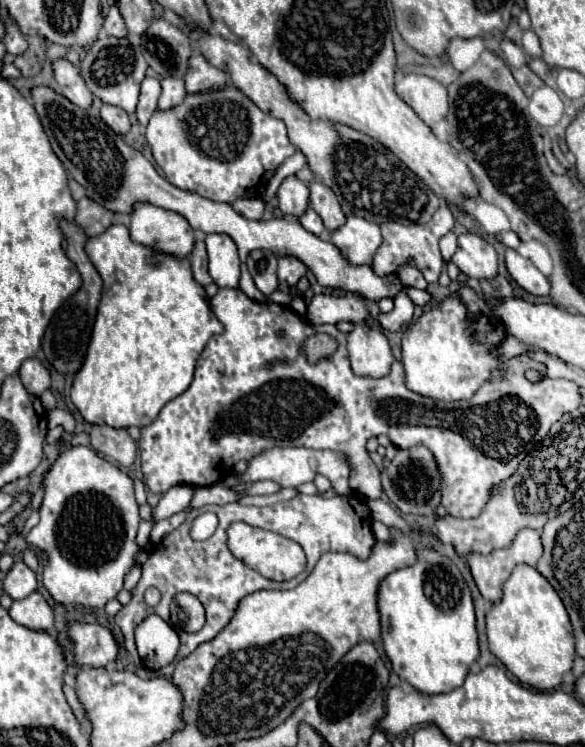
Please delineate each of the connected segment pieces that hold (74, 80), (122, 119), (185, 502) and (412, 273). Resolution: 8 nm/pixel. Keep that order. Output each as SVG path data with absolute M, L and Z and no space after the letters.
M56 59L52 61L52 71L54 71L54 79L60 87L60 93L70 99L74 105L78 107L90 107L92 103L92 93L86 87L80 69L76 65L72 65L68 59Z
M104 103L100 109L100 117L104 119L104 123L108 123L108 127L112 127L112 131L116 131L118 135L124 135L130 129L130 119L128 113L120 107L108 105Z
M174 485L170 491L166 491L158 501L158 521L168 519L180 511L186 511L190 507L194 491L196 487L192 485Z
M404 263L404 265L400 265L398 271L396 271L396 275L400 277L400 281L402 281L404 285L418 287L418 289L426 289L426 287L428 287L426 279L420 275L420 271L416 269L414 263Z

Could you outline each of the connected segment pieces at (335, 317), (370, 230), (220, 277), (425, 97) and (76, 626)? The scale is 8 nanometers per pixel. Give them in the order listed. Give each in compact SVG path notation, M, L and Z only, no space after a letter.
M314 295L314 299L308 305L306 313L308 321L314 325L324 323L338 323L338 321L352 321L360 323L366 319L366 307L364 299L358 295Z
M348 215L344 227L336 229L330 239L354 265L370 265L382 245L380 227L356 215Z
M224 233L206 235L208 271L218 287L238 287L240 281L240 257L234 241Z
M404 75L396 83L396 93L416 111L416 115L426 123L434 125L448 115L448 93L442 83L426 75Z
M72 621L66 633L74 643L74 663L78 667L106 667L116 661L118 645L106 627Z

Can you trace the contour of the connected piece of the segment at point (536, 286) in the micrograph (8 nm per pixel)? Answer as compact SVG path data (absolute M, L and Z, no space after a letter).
M506 249L506 269L510 277L528 293L532 295L548 295L550 293L550 283L546 277L534 267L534 263L526 257L522 257L514 249Z

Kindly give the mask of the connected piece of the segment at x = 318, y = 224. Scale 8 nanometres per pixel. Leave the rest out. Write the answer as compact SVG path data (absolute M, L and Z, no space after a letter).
M308 209L308 211L300 217L300 223L302 223L304 229L308 229L308 231L314 233L314 235L322 235L322 231L324 231L324 223L322 223L320 215L316 215L316 211L312 211L312 209Z

